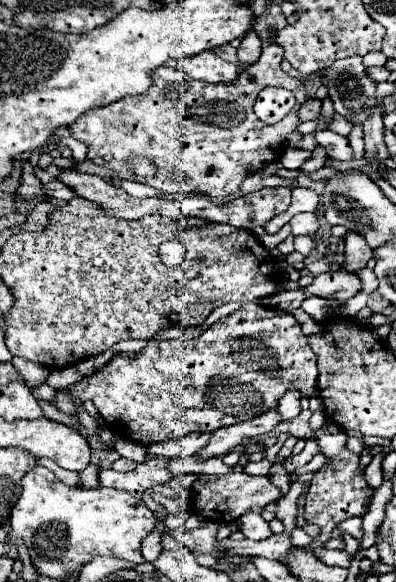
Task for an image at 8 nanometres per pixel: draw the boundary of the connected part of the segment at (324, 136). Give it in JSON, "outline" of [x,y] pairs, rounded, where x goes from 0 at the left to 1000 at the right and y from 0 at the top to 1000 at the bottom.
{"outline":[[[831,222],[790,225],[790,235],[795,235],[795,242],[806,249],[821,253],[821,259],[826,259],[826,266],[836,273],[856,273],[856,277],[881,277],[886,273],[891,256],[886,256],[876,235],[861,235],[861,232],[851,232],[851,229],[831,225]]]}

